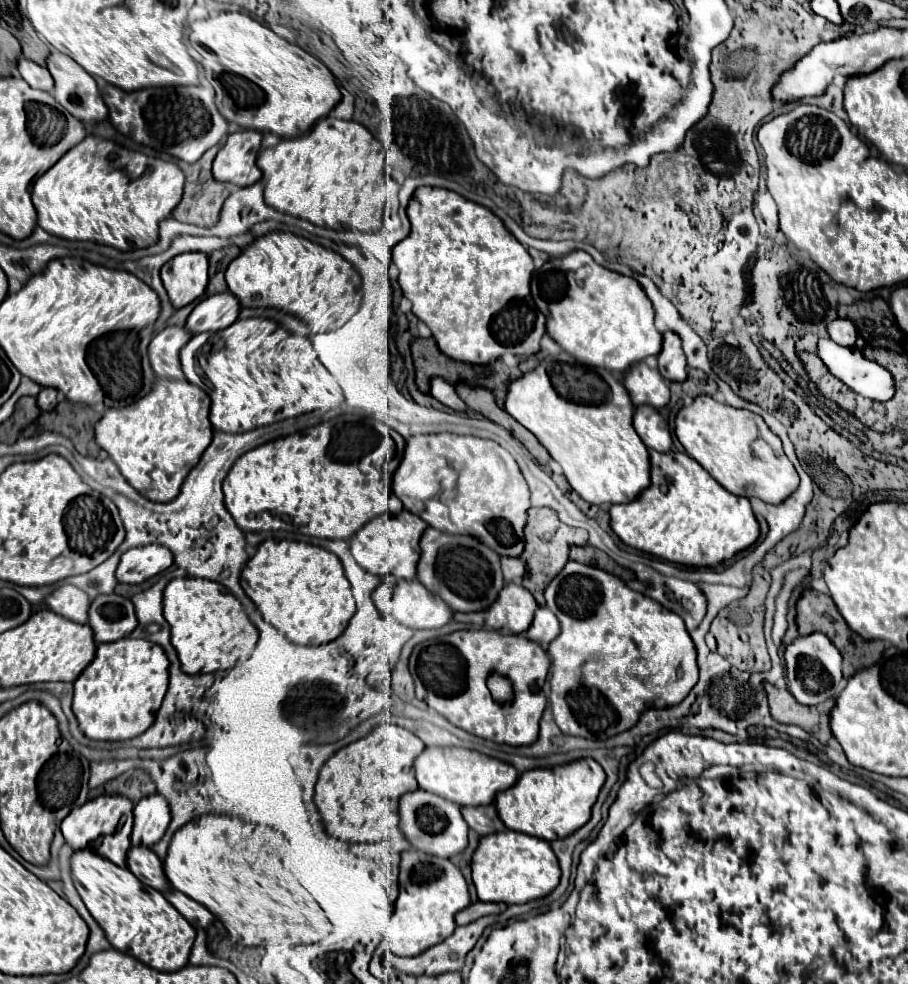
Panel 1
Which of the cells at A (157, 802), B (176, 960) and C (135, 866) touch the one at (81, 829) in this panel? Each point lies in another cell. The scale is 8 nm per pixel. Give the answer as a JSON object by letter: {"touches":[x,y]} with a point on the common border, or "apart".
{"A":{"touches":[132,826]},"B":{"touches":[102,856]},"C":{"touches":[125,856]}}

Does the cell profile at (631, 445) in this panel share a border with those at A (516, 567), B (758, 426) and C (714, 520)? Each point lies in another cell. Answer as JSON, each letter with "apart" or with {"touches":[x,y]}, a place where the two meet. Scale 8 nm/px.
{"A":"apart","B":"apart","C":{"touches":[643,490]}}

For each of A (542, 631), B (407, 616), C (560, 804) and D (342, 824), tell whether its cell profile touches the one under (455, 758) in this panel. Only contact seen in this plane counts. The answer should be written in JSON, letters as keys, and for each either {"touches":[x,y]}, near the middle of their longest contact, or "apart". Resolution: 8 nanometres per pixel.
{"A":"apart","B":"apart","C":{"touches":[506,789]},"D":{"touches":[414,769]}}

